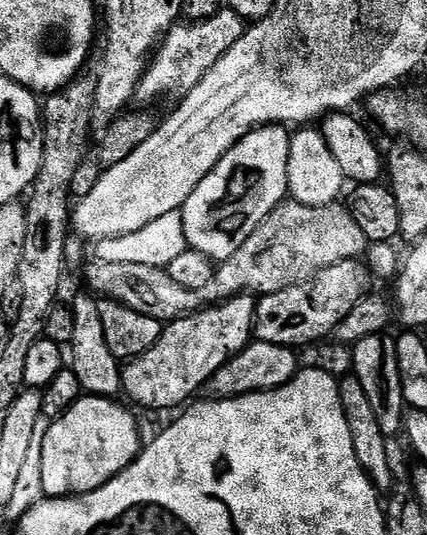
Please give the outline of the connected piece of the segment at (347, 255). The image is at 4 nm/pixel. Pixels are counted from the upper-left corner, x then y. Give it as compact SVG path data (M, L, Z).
M289 197L267 213L255 233L251 233L241 248L214 270L213 282L203 285L203 289L183 289L183 285L171 281L166 268L152 268L151 265L93 261L85 271L85 279L94 296L114 299L116 303L127 305L127 309L135 309L135 313L143 313L143 317L158 319L162 325L168 325L174 319L185 319L197 311L220 305L234 295L252 293L260 297L308 283L323 269L339 265L339 261L361 259L369 244L344 202L308 207Z

